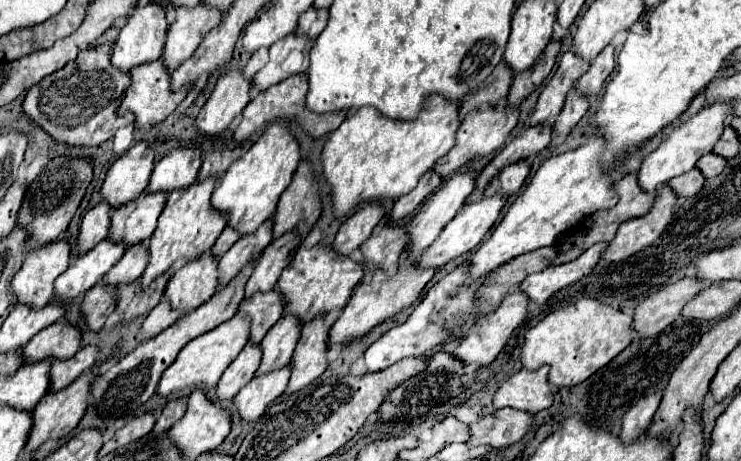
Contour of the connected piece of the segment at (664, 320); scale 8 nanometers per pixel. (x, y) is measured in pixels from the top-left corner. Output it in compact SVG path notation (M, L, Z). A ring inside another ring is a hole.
M683 277L677 283L649 295L635 309L633 329L637 329L641 337L653 337L661 333L667 325L681 317L683 307L705 287L707 281L699 281L699 277Z

